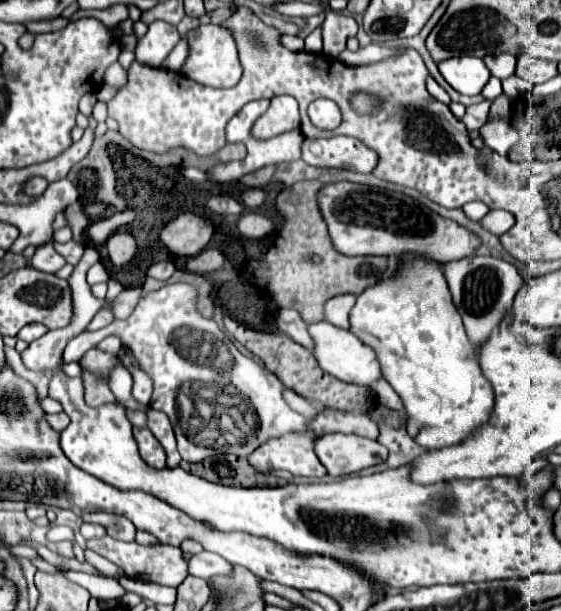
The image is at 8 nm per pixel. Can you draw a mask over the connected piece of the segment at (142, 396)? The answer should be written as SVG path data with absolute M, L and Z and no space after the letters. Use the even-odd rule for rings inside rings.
M136 364L132 397L134 397L136 401L142 401L142 405L148 405L150 395L152 395L152 385L150 385L150 379L146 377L146 373L139 367L138 364ZM136 375L142 375L142 377L136 377Z

